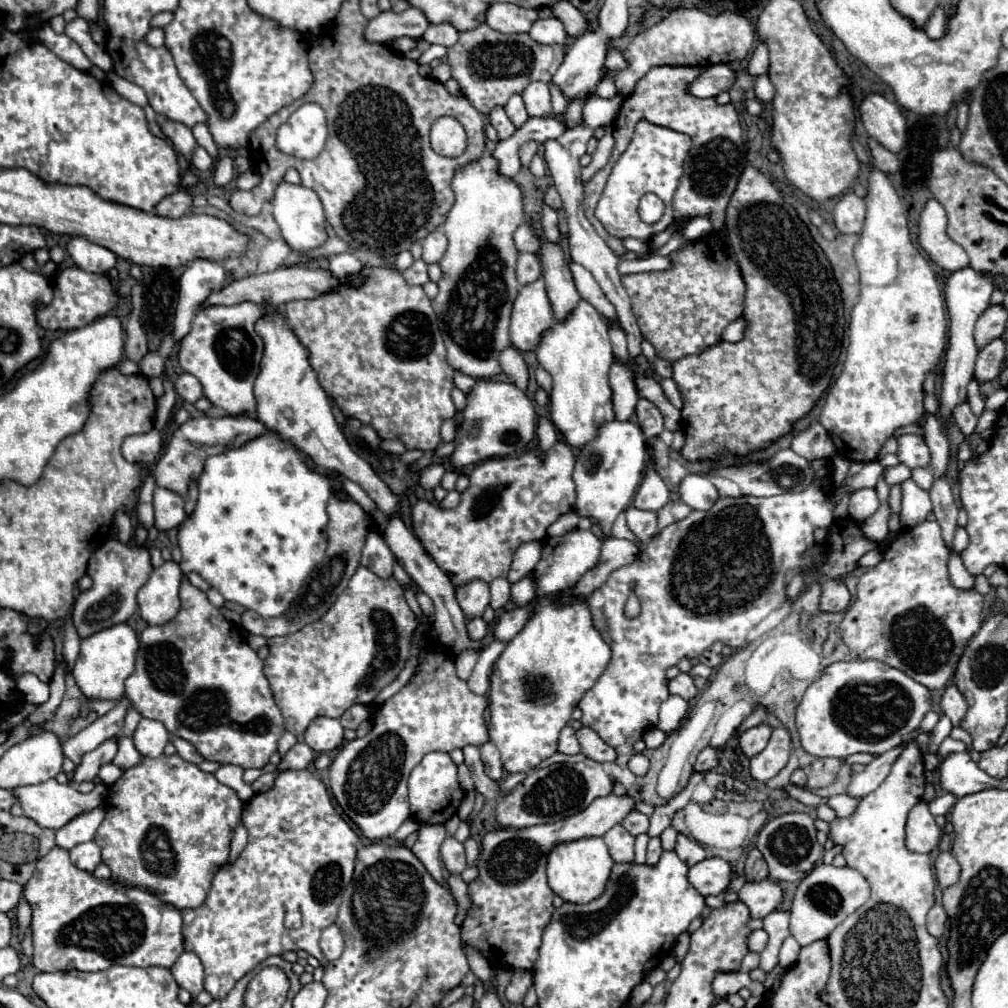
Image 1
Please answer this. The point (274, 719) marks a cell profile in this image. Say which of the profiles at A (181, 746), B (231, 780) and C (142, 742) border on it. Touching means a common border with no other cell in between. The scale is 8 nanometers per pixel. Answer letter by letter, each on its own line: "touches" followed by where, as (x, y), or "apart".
A: touches (191, 744)
B: touches (234, 764)
C: touches (159, 722)

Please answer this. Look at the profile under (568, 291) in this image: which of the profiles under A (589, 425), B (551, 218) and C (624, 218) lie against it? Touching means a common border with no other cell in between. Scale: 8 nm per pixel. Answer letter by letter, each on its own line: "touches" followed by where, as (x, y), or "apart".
A: touches (569, 313)
B: touches (553, 241)
C: apart

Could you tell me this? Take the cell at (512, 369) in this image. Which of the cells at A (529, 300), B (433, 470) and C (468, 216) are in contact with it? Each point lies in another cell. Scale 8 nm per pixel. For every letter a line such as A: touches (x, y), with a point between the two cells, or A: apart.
A: touches (518, 349)
B: apart
C: touches (499, 361)

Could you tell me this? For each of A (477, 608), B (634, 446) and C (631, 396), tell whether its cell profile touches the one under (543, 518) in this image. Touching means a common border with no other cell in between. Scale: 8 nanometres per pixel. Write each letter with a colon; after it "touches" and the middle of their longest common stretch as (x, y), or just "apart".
A: touches (471, 581)
B: touches (573, 481)
C: apart

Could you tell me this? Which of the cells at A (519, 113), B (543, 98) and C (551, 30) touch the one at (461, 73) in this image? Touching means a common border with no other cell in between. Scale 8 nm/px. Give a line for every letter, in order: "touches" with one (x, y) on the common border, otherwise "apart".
A: touches (510, 98)
B: touches (534, 81)
C: touches (543, 43)

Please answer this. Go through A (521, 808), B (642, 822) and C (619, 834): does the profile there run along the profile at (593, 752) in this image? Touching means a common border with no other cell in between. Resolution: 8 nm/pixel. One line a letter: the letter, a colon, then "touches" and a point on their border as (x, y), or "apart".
A: touches (596, 760)
B: apart
C: apart

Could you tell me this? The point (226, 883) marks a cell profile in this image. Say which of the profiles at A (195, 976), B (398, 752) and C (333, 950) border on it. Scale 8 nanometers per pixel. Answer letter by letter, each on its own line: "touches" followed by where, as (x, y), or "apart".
A: touches (201, 964)
B: touches (329, 789)
C: touches (319, 939)

